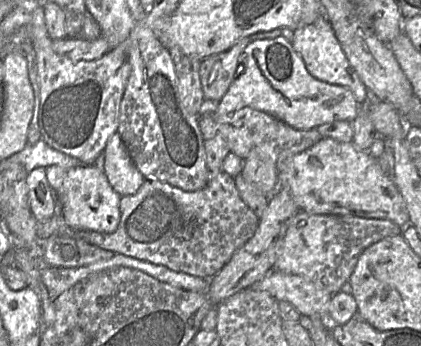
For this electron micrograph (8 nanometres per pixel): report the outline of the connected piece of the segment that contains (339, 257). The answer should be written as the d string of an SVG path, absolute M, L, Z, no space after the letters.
M298 212L278 246L273 270L300 275L334 295L350 279L360 255L372 244L402 233L401 227L385 219L357 216L320 215Z

